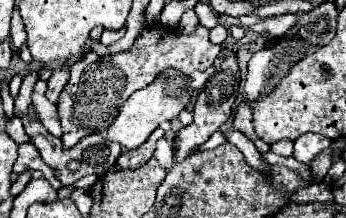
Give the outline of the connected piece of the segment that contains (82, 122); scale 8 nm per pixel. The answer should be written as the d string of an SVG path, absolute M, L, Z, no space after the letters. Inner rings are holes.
M152 26L134 42L128 52L120 52L114 56L98 56L94 52L82 54L70 68L70 80L64 86L58 98L58 114L62 122L62 146L72 148L80 138L104 132L108 124L116 118L120 106L128 100L128 96L144 86L148 86L156 74L166 68L176 68L182 74L192 74L194 70L210 68L222 46L216 46L208 40L208 28L198 26L194 34L186 36L180 30L166 30L164 38Z

